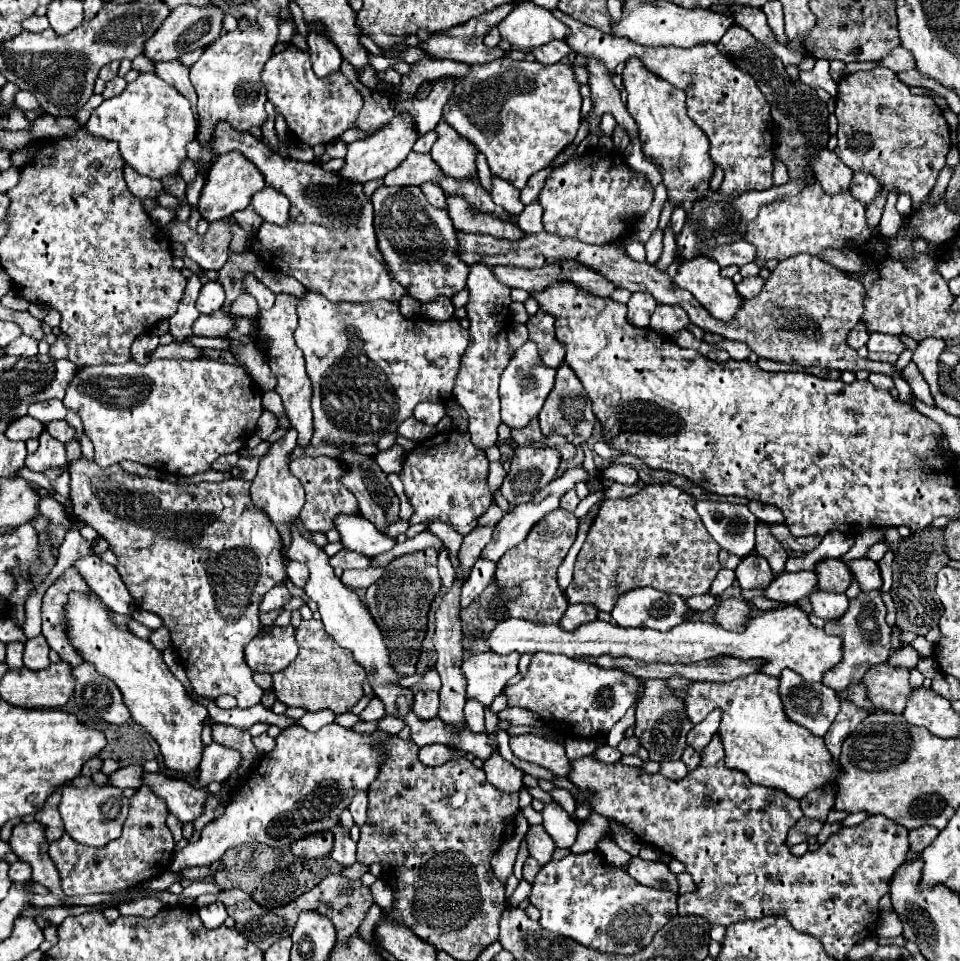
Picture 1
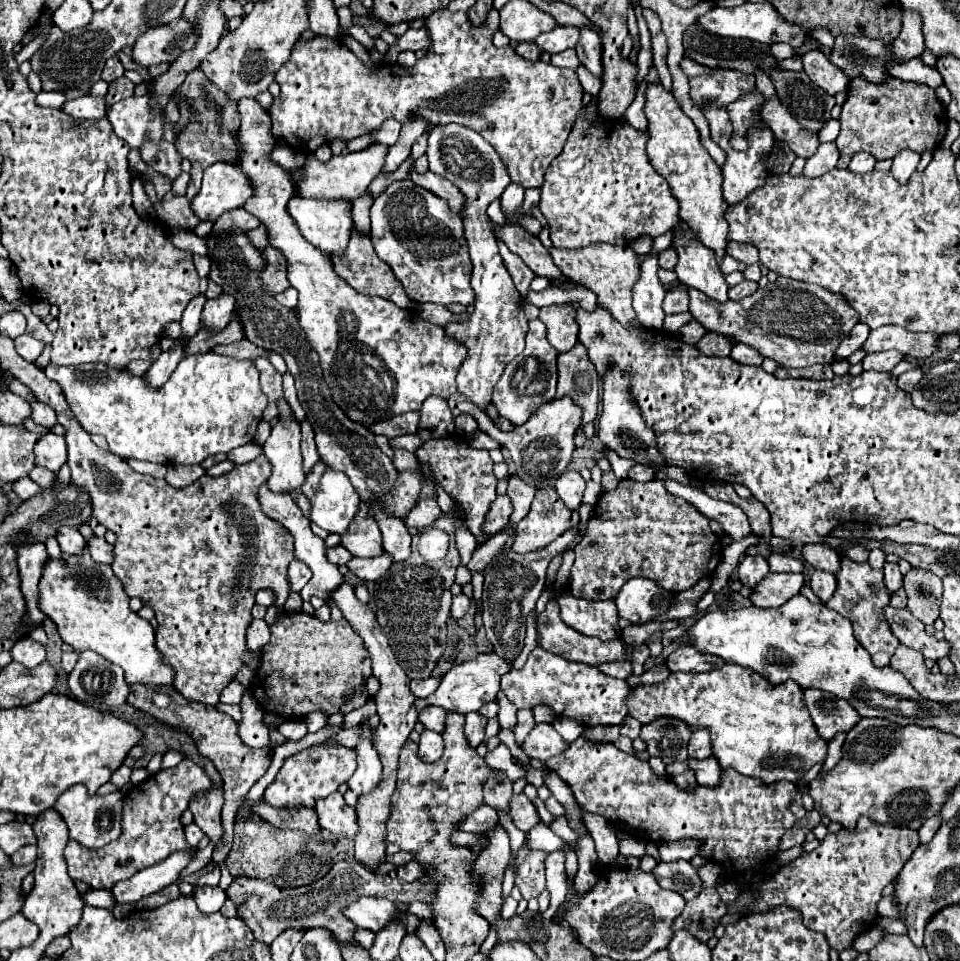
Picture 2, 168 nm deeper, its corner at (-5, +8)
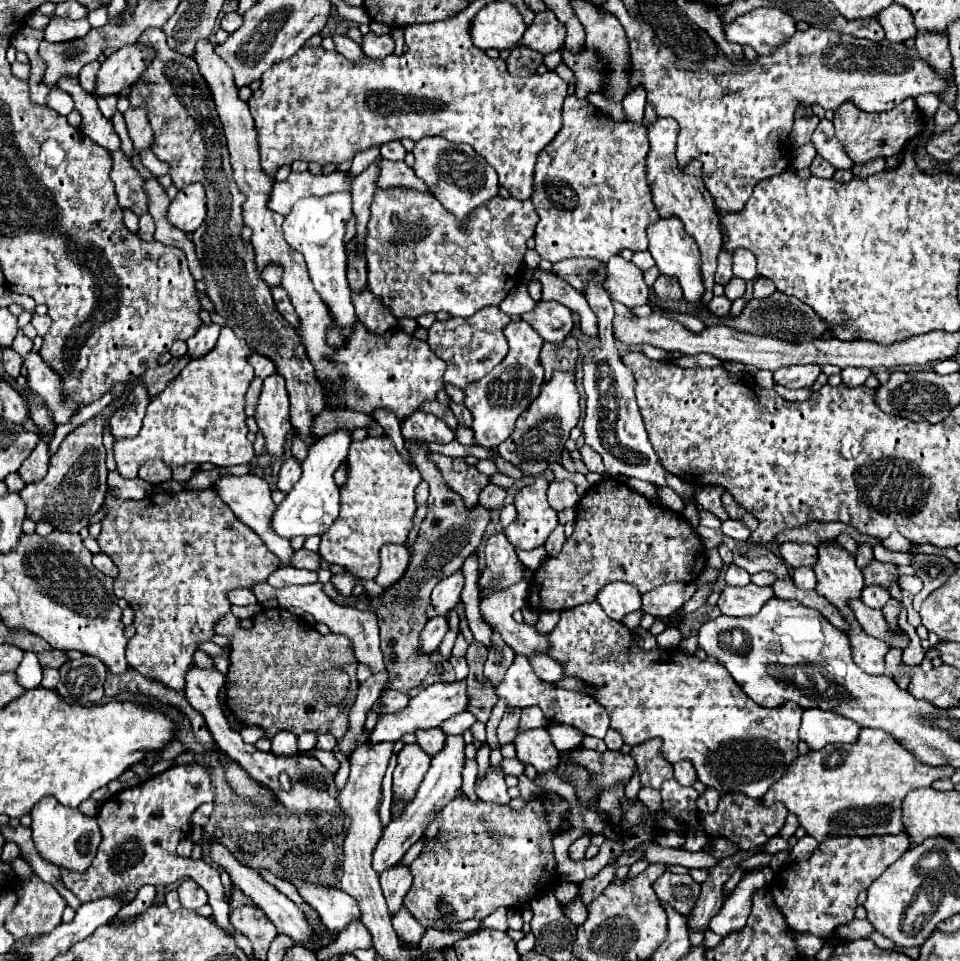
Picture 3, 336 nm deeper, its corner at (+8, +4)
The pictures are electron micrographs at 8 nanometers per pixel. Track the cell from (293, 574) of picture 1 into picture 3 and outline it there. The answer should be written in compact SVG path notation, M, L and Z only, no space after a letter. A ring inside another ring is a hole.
M281 566L267 578L267 582L271 586L277 586L277 588L289 586L289 584L313 584L313 582L317 582L317 572L297 570L297 568L291 568L291 566L289 568Z

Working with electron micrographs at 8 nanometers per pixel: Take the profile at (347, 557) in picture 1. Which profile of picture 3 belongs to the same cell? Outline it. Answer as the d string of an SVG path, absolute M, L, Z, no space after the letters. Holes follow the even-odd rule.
M305 548L293 552L293 558L291 558L291 564L293 568L305 568L305 570L319 570L319 552L309 552Z

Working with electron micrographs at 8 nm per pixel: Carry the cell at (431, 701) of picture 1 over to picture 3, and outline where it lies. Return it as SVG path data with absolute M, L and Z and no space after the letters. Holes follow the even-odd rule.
M439 728L433 730L417 730L417 744L421 746L423 752L427 752L429 756L435 756L437 750L441 750L441 746L445 746L445 734Z

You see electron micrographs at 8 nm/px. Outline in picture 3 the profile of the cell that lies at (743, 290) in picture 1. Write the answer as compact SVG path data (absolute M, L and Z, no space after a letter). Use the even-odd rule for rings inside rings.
M715 296L715 298L707 304L707 310L709 310L713 316L721 318L721 316L727 316L727 314L731 312L731 302L729 302L729 298L725 298L725 296Z

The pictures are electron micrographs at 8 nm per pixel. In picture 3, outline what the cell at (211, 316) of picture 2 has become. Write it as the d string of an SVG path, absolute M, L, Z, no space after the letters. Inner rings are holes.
M201 324L197 334L187 340L191 360L203 358L205 354L209 354L209 350L213 350L213 346L217 342L217 336L219 336L219 330L221 328L217 324Z

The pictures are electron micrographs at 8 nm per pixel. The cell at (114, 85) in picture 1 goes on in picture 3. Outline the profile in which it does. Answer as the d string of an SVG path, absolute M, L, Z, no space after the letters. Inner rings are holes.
M103 96L103 98L97 98L97 104L99 104L99 110L103 112L105 118L113 118L115 114L115 104L117 104L117 96Z

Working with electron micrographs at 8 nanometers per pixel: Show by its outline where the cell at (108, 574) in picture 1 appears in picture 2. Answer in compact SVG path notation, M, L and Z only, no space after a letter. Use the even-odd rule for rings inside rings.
M64 526L58 532L56 540L58 540L62 552L66 552L66 554L80 554L84 550L84 546L86 546L86 540L75 527Z

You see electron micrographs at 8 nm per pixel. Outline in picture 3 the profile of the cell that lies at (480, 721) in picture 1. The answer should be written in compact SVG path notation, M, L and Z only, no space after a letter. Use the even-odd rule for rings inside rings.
M447 736L445 740L445 748L431 760L431 766L417 790L417 796L413 802L409 802L405 806L405 810L391 820L391 824L387 828L383 828L381 834L381 842L377 842L377 850L373 850L373 870L383 872L389 866L397 864L405 852L423 836L423 830L429 826L429 822L435 818L435 812L441 810L445 804L451 802L451 798L457 794L457 790L461 788L461 768L463 768L463 760L465 760L465 742L461 736Z

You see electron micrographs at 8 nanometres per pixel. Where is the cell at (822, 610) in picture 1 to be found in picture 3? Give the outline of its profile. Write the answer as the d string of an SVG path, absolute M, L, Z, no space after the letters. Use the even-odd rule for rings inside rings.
M795 568L795 570L793 570L793 582L795 582L799 588L813 590L813 588L815 588L815 572L813 572L811 568Z

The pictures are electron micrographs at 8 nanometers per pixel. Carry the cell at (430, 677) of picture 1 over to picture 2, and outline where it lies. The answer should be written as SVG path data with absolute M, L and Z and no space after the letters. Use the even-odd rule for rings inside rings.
M430 676L430 678L424 678L424 680L412 680L410 690L416 698L426 698L438 688L438 682L440 682L438 676Z

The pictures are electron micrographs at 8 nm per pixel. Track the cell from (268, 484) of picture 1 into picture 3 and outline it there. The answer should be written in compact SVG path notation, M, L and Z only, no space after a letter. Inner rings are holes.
M273 374L263 380L263 390L255 406L255 422L265 434L265 448L271 458L281 458L285 434L291 430L289 396L281 374Z

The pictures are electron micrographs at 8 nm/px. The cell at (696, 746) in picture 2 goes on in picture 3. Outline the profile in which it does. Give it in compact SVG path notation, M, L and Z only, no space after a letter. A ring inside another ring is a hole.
M677 762L673 768L675 768L675 780L677 780L681 786L693 786L693 784L695 784L697 774L695 774L691 762Z

